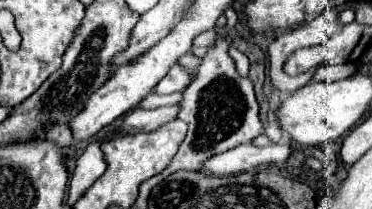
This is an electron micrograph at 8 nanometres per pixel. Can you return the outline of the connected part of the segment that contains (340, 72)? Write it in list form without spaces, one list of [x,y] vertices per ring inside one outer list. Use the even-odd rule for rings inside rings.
[[[346,62],[340,66],[320,66],[320,70],[316,72],[314,80],[322,80],[322,82],[336,82],[336,80],[344,80],[352,74],[356,74],[356,64]]]

